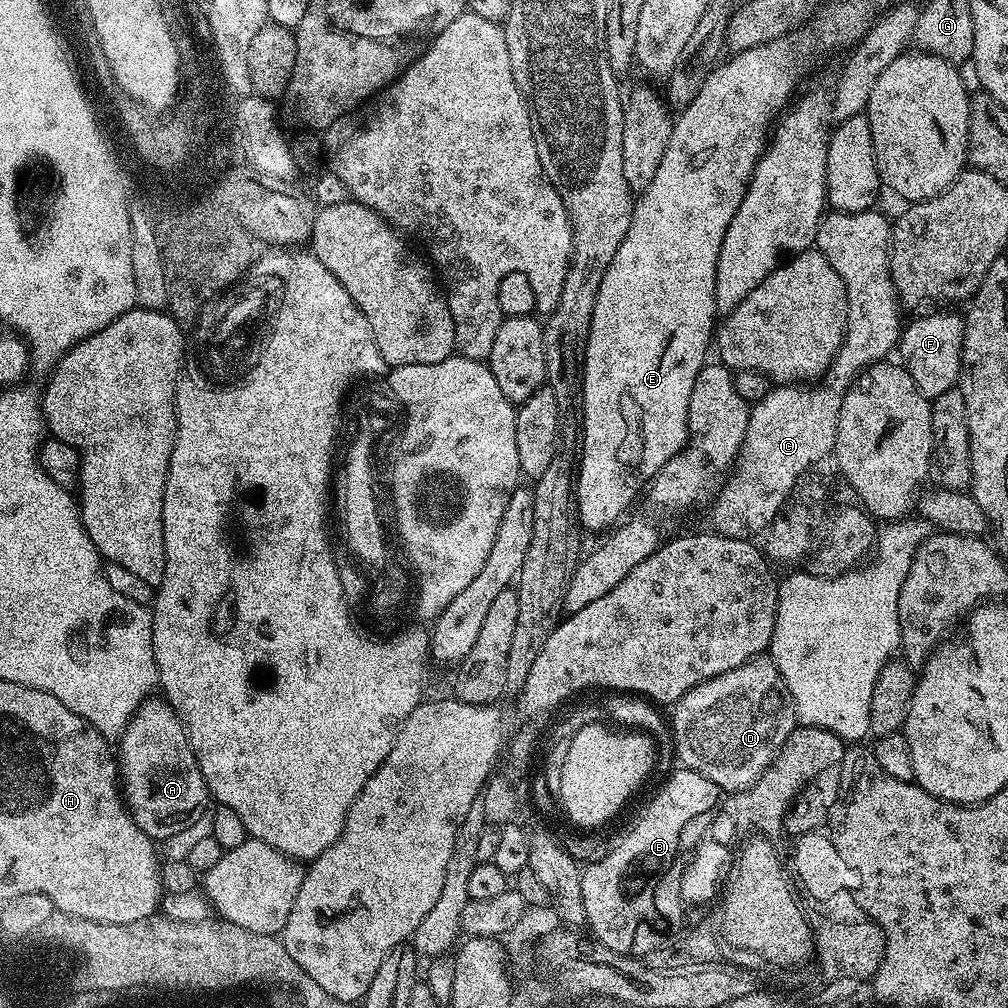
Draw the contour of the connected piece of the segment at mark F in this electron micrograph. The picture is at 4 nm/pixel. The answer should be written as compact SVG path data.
M936 312L933 316L922 316L903 325L898 345L899 359L904 369L914 378L914 386L923 396L946 394L946 390L957 387L960 378L960 359L964 341L964 321L958 315Z

